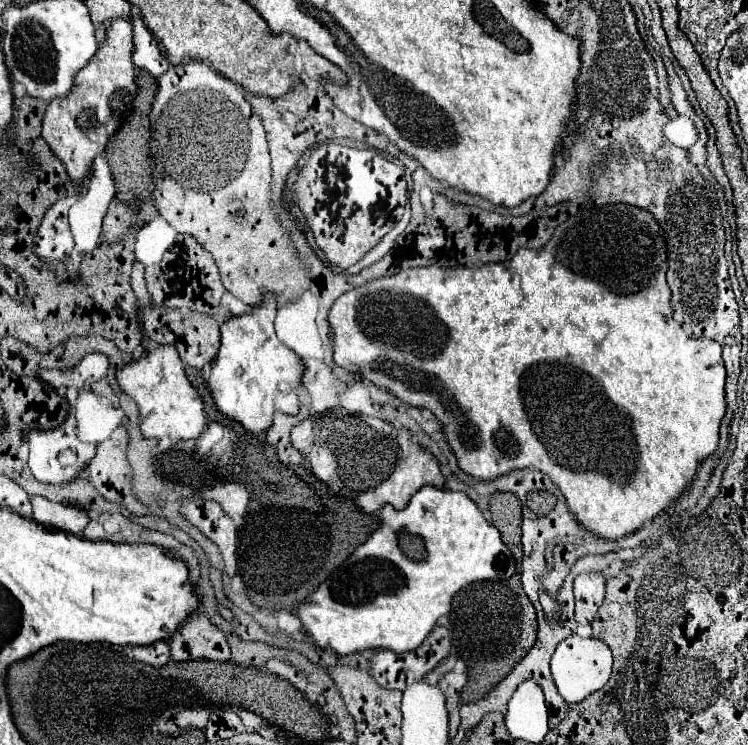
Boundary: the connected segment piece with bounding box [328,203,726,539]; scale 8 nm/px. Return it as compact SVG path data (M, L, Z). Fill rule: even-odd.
M622 203L586 209L560 223L542 249L518 249L512 259L500 265L412 267L340 295L328 313L334 363L350 373L358 373L376 387L388 389L410 407L430 409L444 425L448 445L464 473L482 481L492 481L512 469L540 469L558 489L562 485L568 509L588 531L602 539L620 539L638 531L644 523L650 523L672 499L678 499L686 491L700 461L716 451L718 429L726 411L722 347L710 339L686 337L680 323L672 319L666 267L664 233L648 211Z

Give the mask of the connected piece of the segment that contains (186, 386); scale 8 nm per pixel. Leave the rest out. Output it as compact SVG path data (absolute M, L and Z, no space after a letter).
M158 345L140 359L126 363L116 371L120 389L140 409L140 431L144 437L170 437L170 439L196 439L204 429L204 403L198 391L190 385L182 361L174 345Z

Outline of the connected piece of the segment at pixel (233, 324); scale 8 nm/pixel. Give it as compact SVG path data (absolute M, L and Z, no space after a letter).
M266 293L260 307L252 313L232 317L222 323L220 349L212 361L212 375L208 387L218 411L244 425L250 433L260 433L272 427L272 417L276 411L286 415L296 415L300 409L298 395L288 389L280 389L284 383L298 387L302 383L304 365L300 357L278 341L274 333L276 317L276 295Z

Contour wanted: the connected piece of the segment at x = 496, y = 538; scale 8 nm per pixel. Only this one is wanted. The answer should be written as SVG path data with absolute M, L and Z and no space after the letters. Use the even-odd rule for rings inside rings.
M426 485L412 495L408 507L402 511L396 511L392 505L384 505L380 509L380 521L382 525L368 537L368 541L354 549L344 565L322 581L316 591L294 609L302 629L318 649L332 649L338 655L350 655L366 649L390 649L394 653L414 651L432 631L438 617L450 611L452 597L462 587L480 579L508 579L516 573L516 561L510 549L502 543L500 533L482 517L476 503L464 493ZM400 533L424 539L426 557L422 561L412 561L402 553L398 545Z

